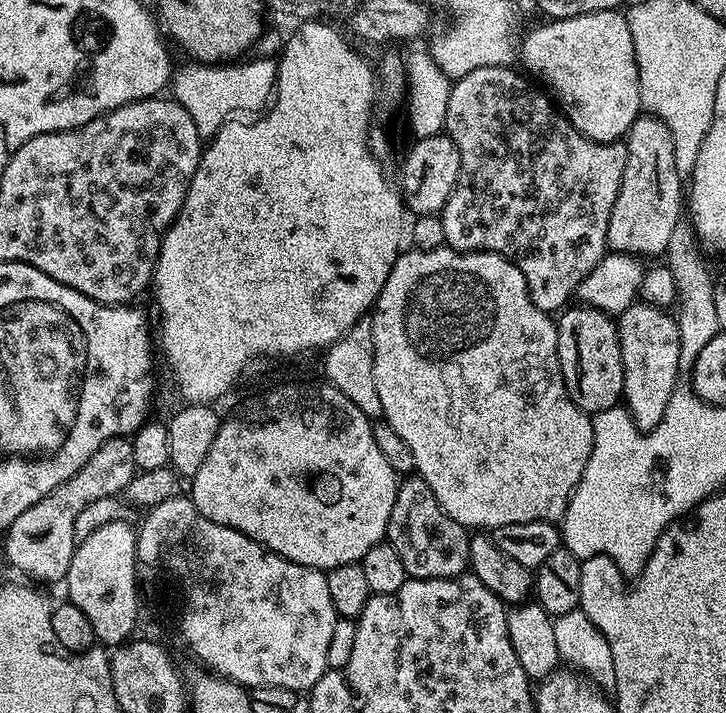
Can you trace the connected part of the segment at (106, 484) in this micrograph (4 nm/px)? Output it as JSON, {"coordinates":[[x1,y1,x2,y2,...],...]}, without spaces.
{"coordinates":[[115,436,102,442,102,446,90,454,82,470,75,472,66,482,54,486,46,498,34,502,34,506,22,510,22,514,14,518,14,522,3,533,5,558,22,575,29,576,24,577,29,581,41,580,44,584,67,581,70,562,78,543,78,514,82,514,90,502,98,502,98,498,119,497,137,473,131,439]]}

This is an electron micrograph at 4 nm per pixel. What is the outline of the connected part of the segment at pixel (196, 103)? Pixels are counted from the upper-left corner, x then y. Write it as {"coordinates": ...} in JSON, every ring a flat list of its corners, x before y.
{"coordinates":[[252,60,249,64,232,62,227,66,213,66,199,62,187,63,182,65,181,68,179,65,173,71,170,92,174,99,186,110,186,114,190,114,190,118,194,118,194,126,198,126,201,141,211,140,216,135,216,131,233,114,244,114,240,112,259,113,273,99,273,61,272,64,268,60]]}

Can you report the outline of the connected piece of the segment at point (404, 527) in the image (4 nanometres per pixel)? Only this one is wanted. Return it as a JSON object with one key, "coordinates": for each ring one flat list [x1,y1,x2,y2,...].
{"coordinates":[[419,474,409,475,399,481,394,498,394,510,390,510,390,522,386,533,387,543,398,550,402,566,414,580,451,580,469,571,469,529,464,528,434,498,434,490]]}

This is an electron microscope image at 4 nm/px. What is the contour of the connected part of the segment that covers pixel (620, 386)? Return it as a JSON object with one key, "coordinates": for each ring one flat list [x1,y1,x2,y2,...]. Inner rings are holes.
{"coordinates":[[568,306,556,320,558,362,570,398,584,412,595,414,621,403,624,394,622,350,617,321,606,312,587,306]]}

